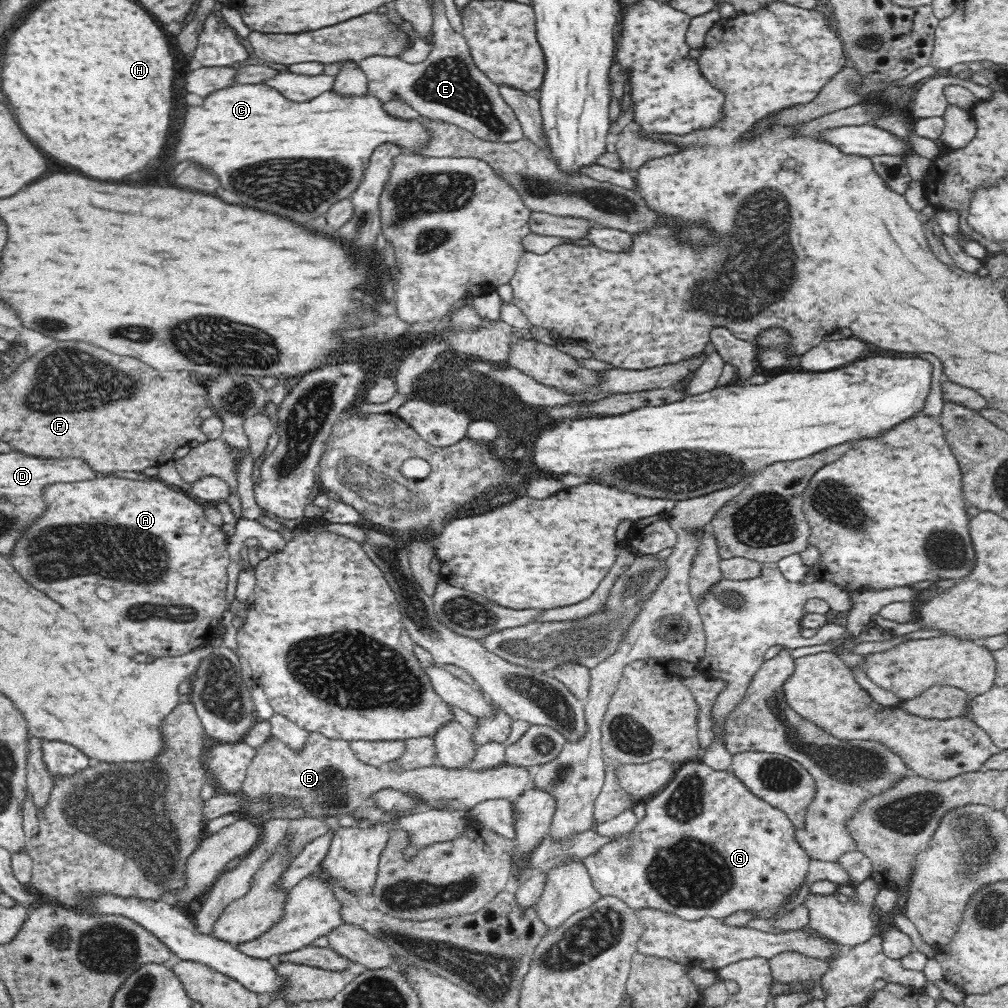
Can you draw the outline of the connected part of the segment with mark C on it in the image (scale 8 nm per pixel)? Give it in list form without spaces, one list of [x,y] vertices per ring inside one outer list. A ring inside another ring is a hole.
[[[236,83],[206,96],[202,106],[186,108],[178,140],[160,170],[192,160],[216,174],[242,206],[304,222],[322,216],[334,200],[350,198],[362,182],[364,162],[380,144],[396,142],[415,150],[429,140],[420,121],[396,119],[384,112],[382,105],[370,94],[340,98],[334,92],[324,92],[312,102],[292,104],[264,83]],[[296,170],[308,172],[298,182],[302,190],[292,190]]]

